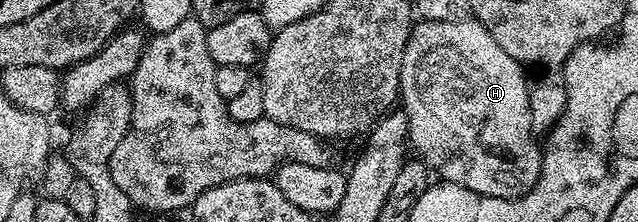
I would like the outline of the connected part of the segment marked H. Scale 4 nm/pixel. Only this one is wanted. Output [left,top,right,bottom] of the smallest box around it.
[399,18,542,200]

